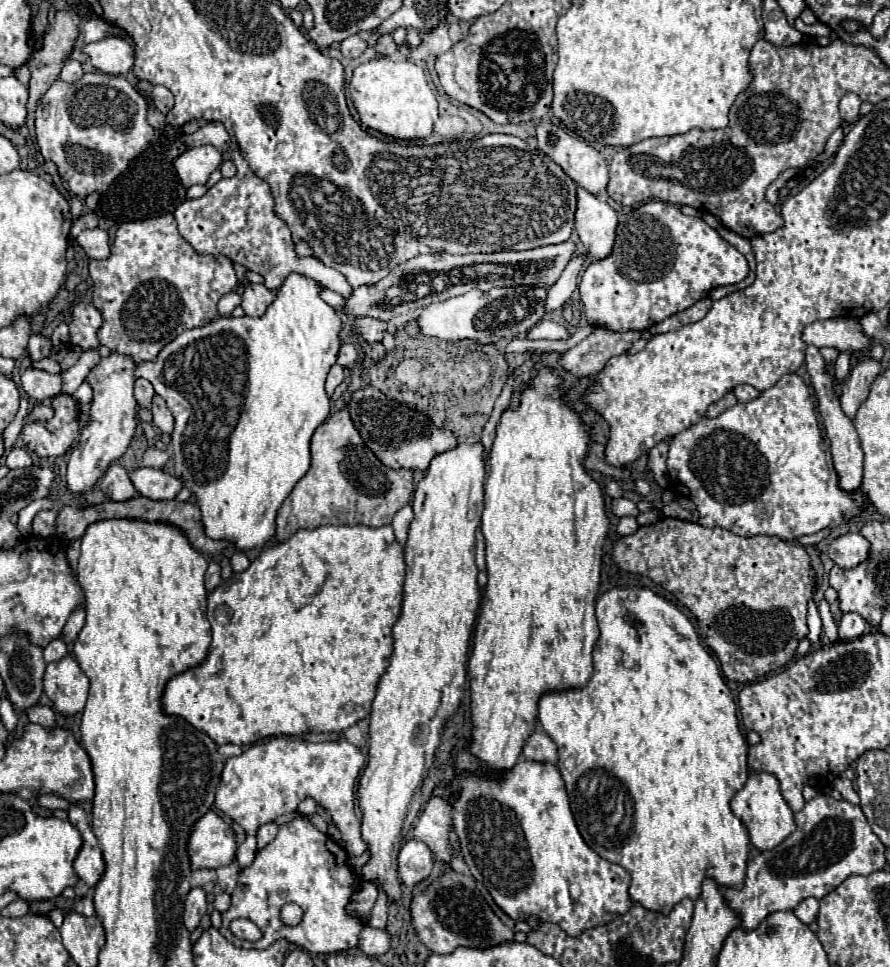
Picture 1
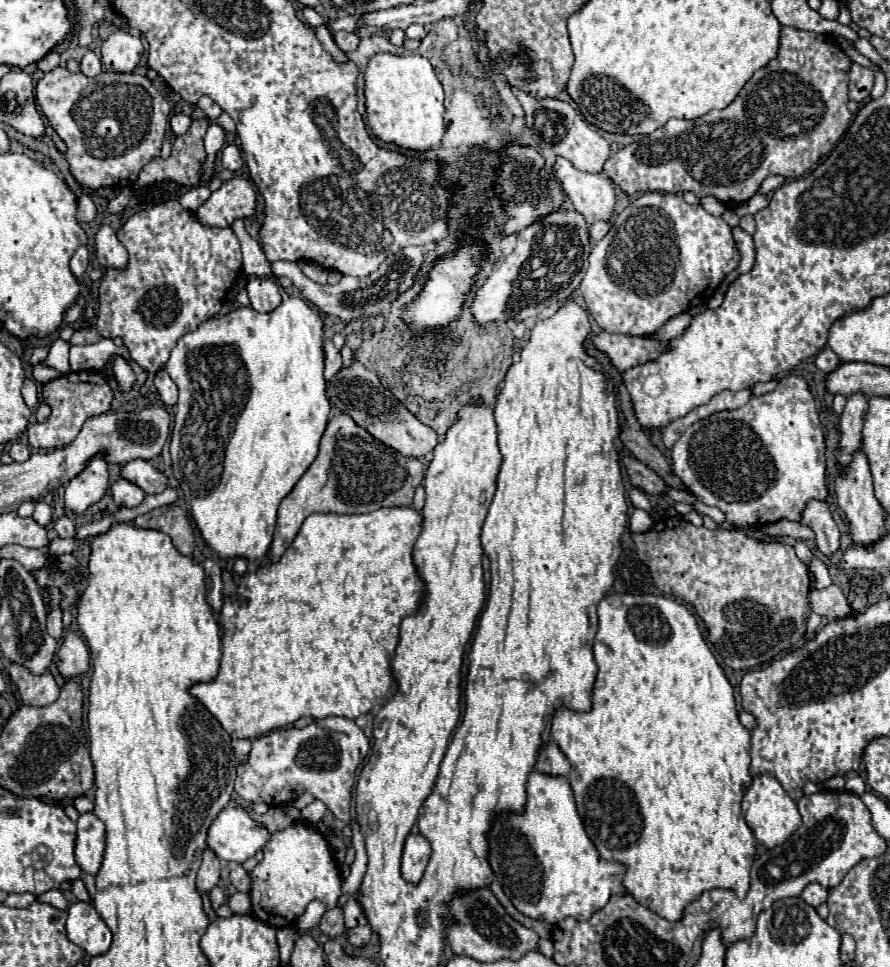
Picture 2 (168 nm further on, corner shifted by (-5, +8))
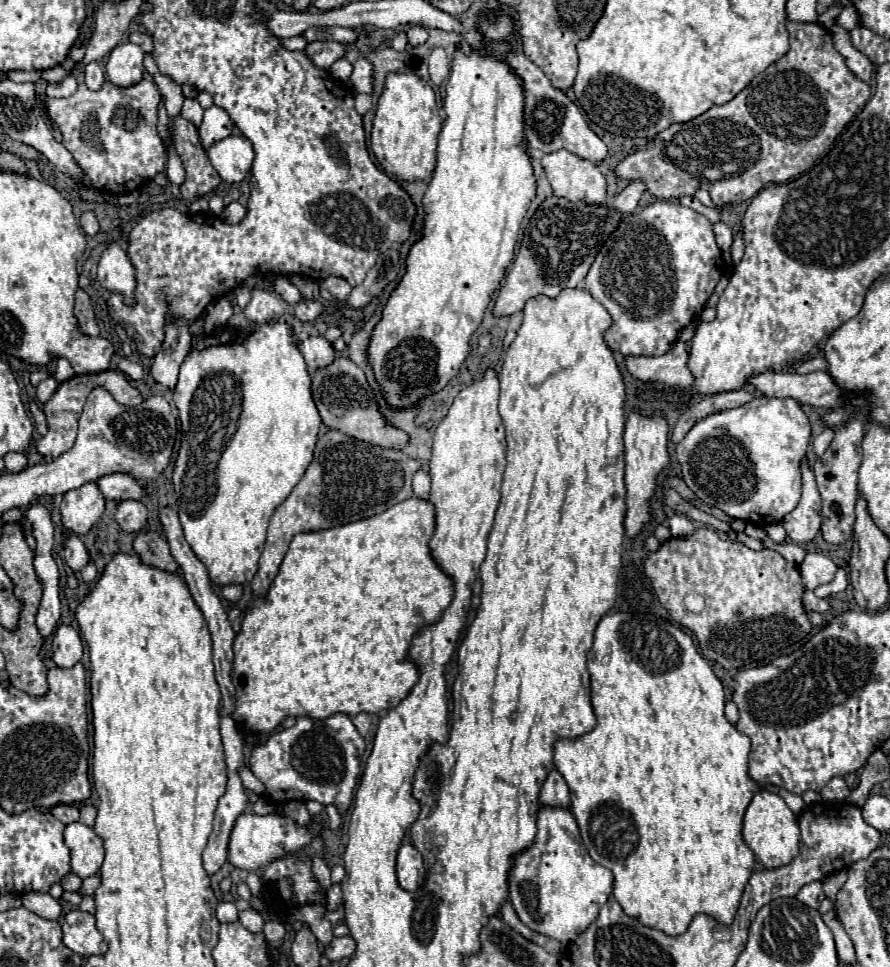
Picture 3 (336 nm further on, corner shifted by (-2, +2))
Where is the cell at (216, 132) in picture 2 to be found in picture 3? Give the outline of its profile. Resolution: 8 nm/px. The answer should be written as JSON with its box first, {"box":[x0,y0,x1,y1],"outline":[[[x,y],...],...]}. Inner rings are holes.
{"box":[200,105,232,149],"outline":[[[212,105],[210,109],[206,109],[204,113],[204,121],[200,125],[200,141],[204,145],[204,149],[210,149],[216,141],[222,141],[224,137],[232,135],[232,121],[228,117],[228,113],[216,105]]]}

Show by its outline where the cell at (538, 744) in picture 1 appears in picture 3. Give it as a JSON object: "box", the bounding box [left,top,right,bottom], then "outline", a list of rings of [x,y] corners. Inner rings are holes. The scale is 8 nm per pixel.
{"box":[540,769,570,807],"outline":[[[550,769],[540,789],[540,803],[554,807],[570,807],[570,791],[558,769]]]}

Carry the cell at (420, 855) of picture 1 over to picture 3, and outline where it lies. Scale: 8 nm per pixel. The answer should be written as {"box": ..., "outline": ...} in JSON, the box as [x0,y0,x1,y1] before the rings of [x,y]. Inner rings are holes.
{"box":[396,843,426,891],"outline":[[[406,843],[398,849],[396,873],[398,873],[398,883],[404,891],[416,891],[424,883],[426,867],[422,861],[422,855],[414,845]]]}

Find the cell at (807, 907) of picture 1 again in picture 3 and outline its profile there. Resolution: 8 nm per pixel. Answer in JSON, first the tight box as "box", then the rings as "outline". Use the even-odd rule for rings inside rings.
{"box":[796,881,824,909],"outline":[[[814,881],[814,883],[808,883],[808,885],[804,885],[796,897],[798,897],[802,903],[806,903],[808,907],[812,907],[812,909],[818,909],[818,907],[820,907],[820,903],[824,901],[822,883],[820,883],[820,881]]]}

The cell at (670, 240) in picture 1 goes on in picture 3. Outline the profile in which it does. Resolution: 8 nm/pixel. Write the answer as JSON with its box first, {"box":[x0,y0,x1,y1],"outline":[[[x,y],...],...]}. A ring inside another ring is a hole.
{"box":[584,201,724,355],"outline":[[[654,201],[626,215],[618,229],[598,251],[586,279],[584,289],[600,301],[612,317],[612,325],[604,333],[608,347],[622,355],[662,355],[674,343],[682,327],[694,321],[706,307],[716,283],[722,277],[724,259],[716,243],[712,223],[700,213],[680,205],[678,201]]]}

